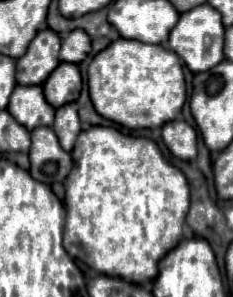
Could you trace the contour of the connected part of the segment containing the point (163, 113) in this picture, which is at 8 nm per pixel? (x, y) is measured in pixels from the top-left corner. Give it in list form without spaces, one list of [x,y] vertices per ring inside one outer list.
[[[118,38],[100,50],[88,68],[88,88],[96,112],[130,130],[156,128],[178,116],[186,102],[184,74],[178,54],[162,44]]]

